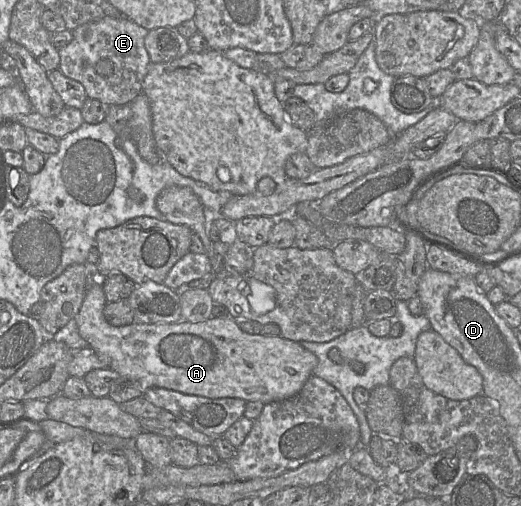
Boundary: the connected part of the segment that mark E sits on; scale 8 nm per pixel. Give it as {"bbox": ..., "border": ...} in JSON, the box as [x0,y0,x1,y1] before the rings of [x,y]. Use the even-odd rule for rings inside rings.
{"bbox":[58,16,151,106],"border":[[[125,16],[104,17],[82,24],[71,31],[72,41],[59,49],[58,69],[66,77],[80,82],[88,98],[97,99],[107,106],[128,104],[142,92],[143,81],[151,64],[144,45],[148,31]],[[101,59],[113,63],[114,73],[111,76],[104,77],[96,72],[95,65]]]}

